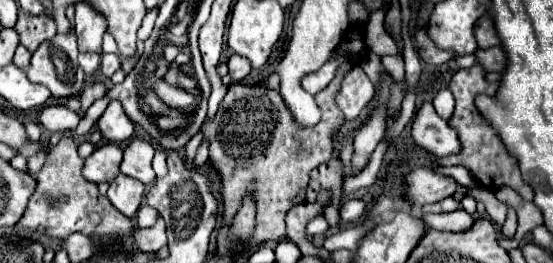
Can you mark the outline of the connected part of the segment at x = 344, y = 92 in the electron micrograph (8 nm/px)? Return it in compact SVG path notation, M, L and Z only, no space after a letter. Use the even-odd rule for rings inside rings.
M360 65L352 67L342 81L342 89L338 91L338 105L348 121L354 121L362 115L368 101L374 97L374 85L370 83L368 75L362 71Z

